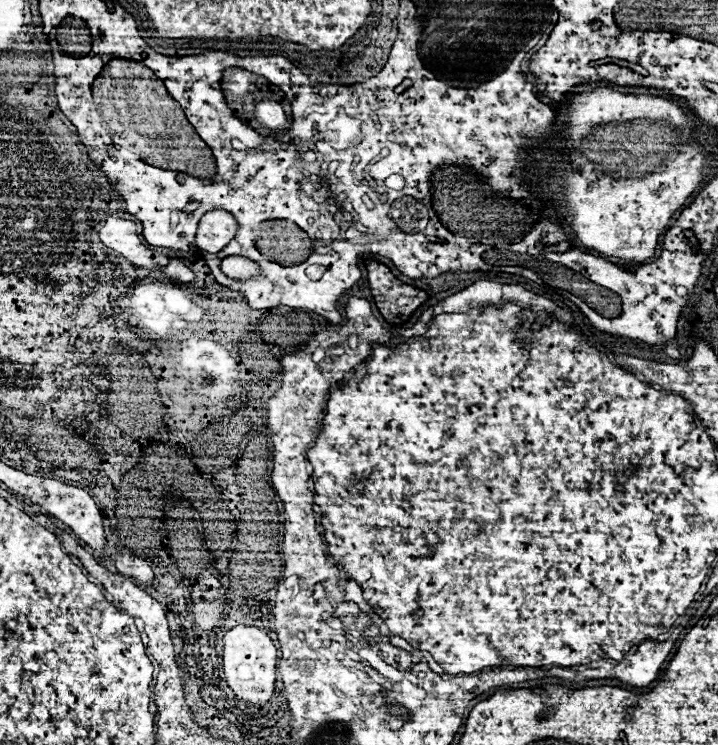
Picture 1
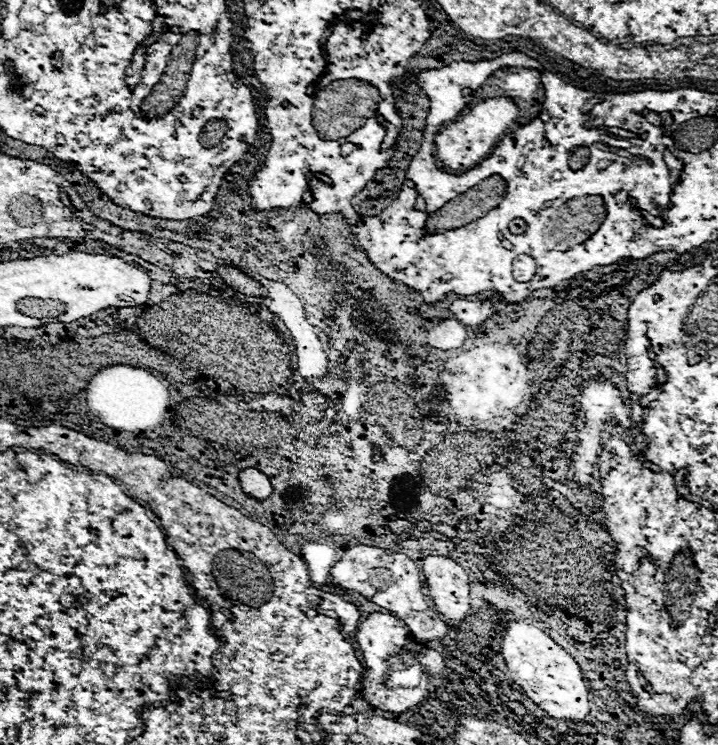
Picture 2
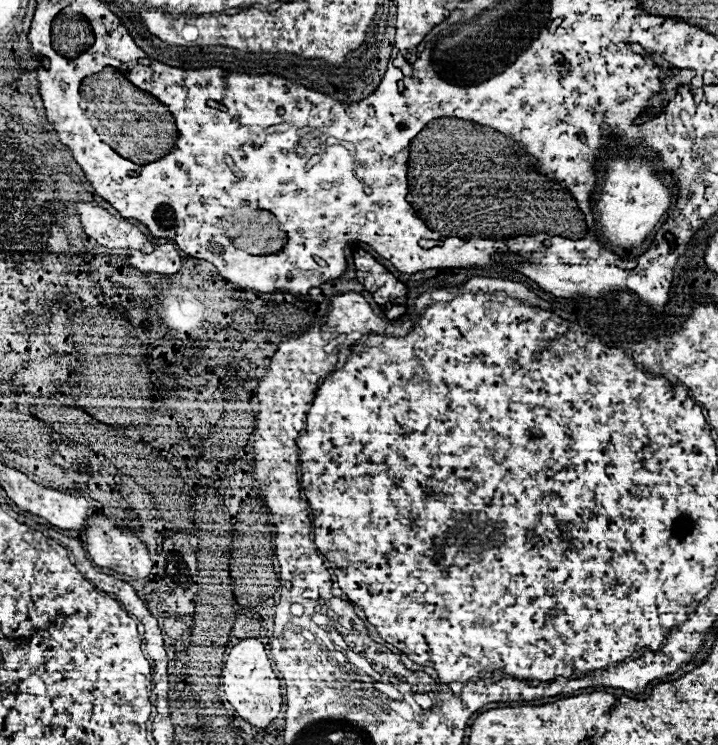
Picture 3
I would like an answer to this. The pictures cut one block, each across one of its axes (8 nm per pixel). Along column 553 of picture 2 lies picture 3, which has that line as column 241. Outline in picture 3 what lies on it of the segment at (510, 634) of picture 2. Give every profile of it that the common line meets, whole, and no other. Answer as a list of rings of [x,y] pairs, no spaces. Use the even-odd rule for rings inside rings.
[[[244,638],[238,644],[234,644],[224,664],[222,676],[214,682],[224,685],[226,698],[238,710],[238,716],[258,728],[266,728],[280,712],[280,706],[282,706],[280,680],[276,678],[272,664],[266,656],[264,644],[258,638]]]

